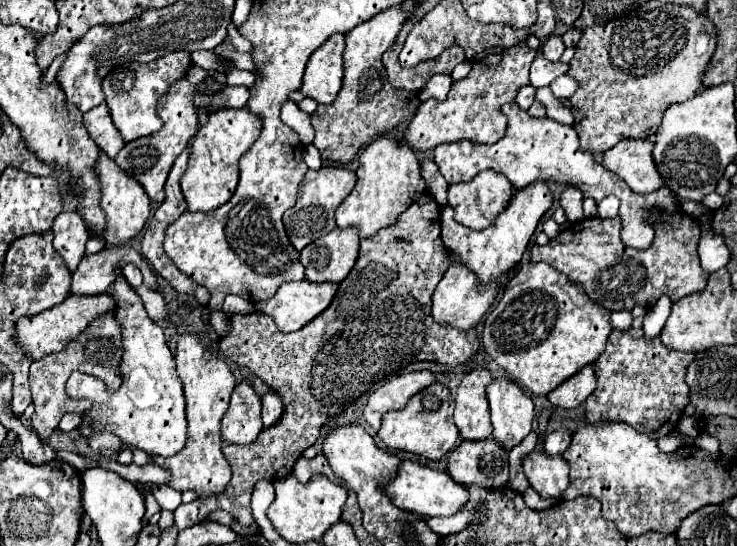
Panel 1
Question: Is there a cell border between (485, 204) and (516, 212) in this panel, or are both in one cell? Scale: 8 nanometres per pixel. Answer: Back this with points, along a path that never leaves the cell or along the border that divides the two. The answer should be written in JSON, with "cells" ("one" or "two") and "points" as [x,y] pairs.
{"cells":"two","points":[[447,205],[451,206],[451,209],[454,211],[454,218],[460,224],[472,230],[486,229],[506,210],[508,204],[512,201],[515,191]]}

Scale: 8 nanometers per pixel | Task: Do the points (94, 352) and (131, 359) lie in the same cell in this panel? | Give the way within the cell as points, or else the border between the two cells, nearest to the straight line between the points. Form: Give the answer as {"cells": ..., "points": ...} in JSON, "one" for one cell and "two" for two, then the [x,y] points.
{"cells":"two","points":[[120,385],[121,378],[119,375],[119,365],[121,362],[121,355],[123,354],[123,349],[121,349],[121,330]]}

